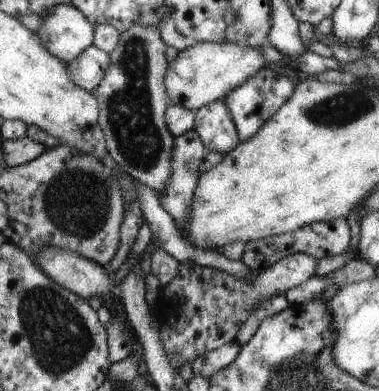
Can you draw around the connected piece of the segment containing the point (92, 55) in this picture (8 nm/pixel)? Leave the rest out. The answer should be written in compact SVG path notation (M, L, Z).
M91 44L66 63L65 71L73 85L91 92L103 79L105 71L107 71L107 63L109 63L108 54Z

